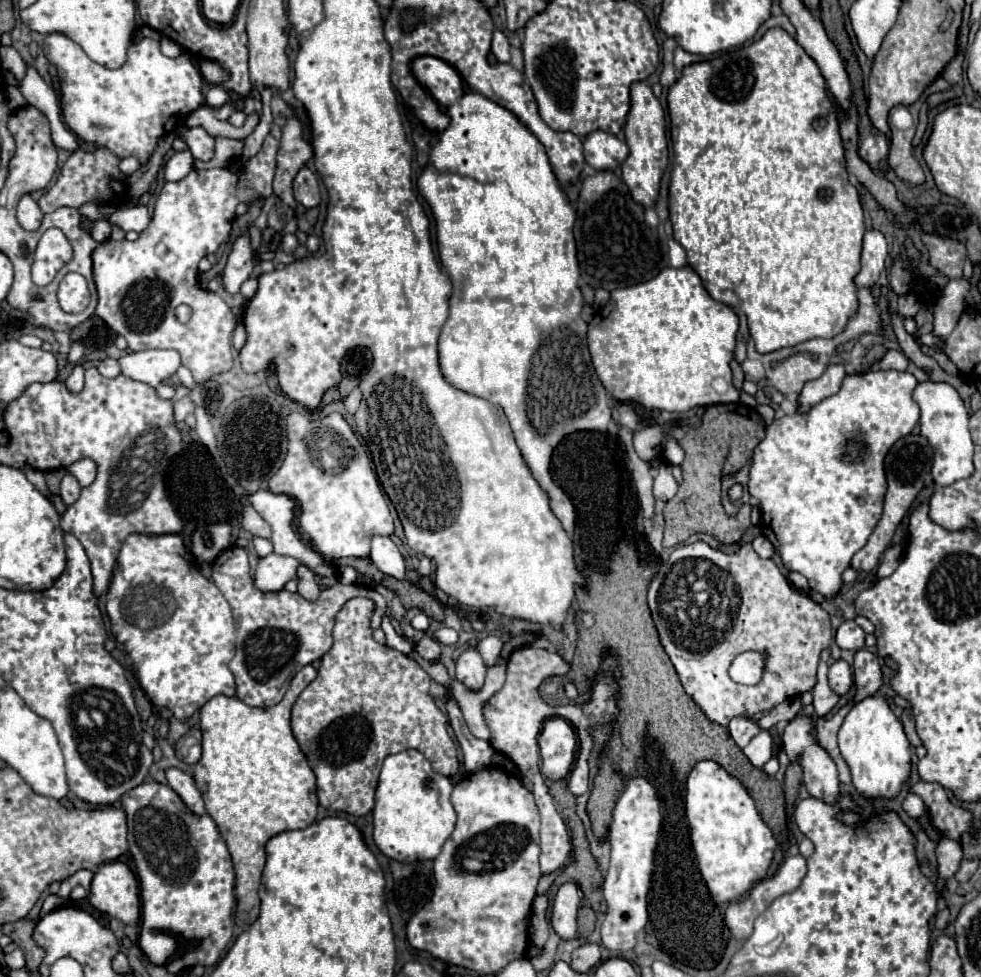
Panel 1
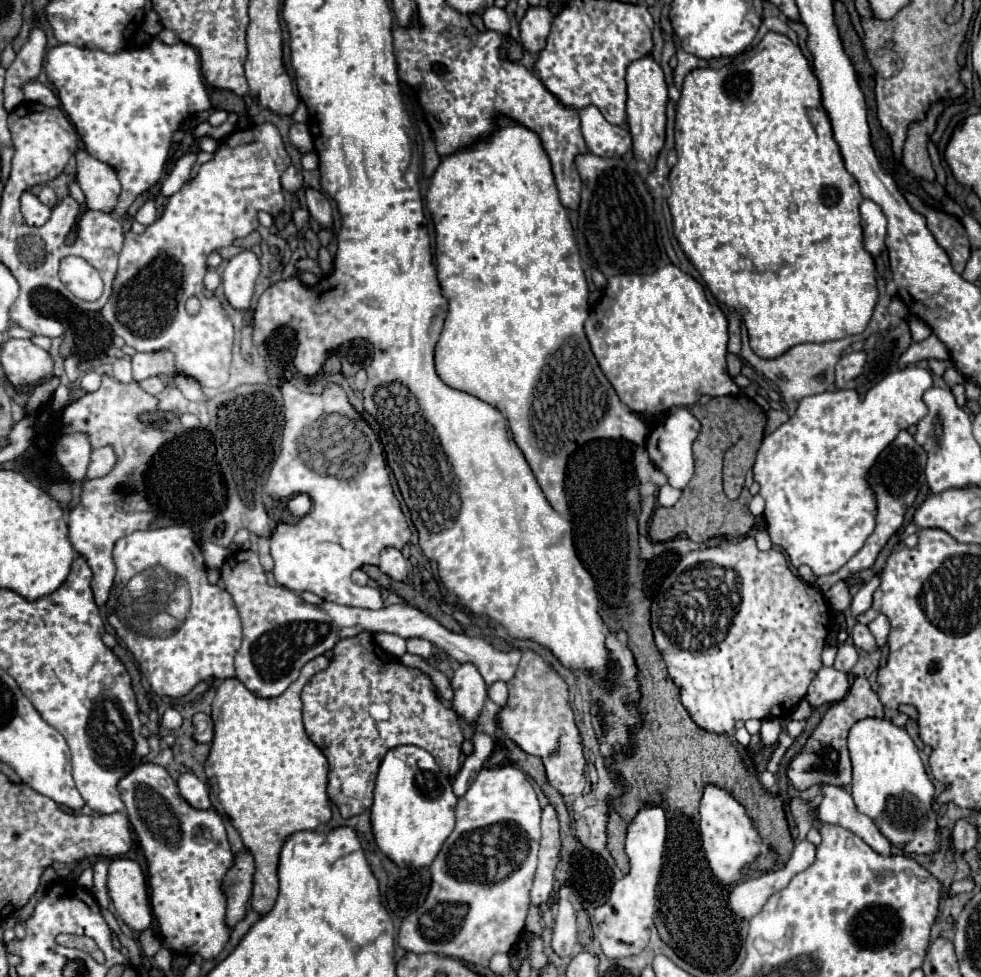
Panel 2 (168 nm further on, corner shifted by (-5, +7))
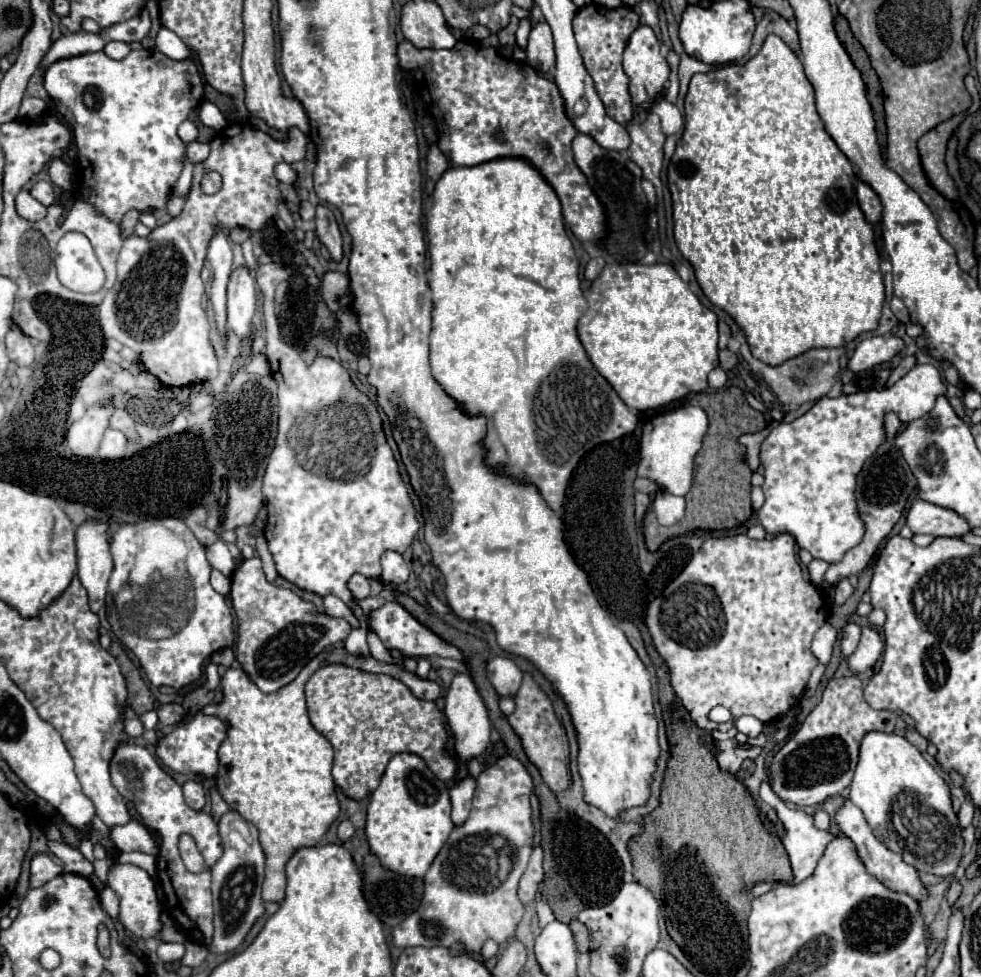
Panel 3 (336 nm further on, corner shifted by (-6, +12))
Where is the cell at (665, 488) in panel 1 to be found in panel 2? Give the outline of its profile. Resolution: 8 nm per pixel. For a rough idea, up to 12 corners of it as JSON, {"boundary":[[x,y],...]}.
{"boundary":[[669,484],[661,486],[657,500],[661,506],[673,506],[681,490]]}

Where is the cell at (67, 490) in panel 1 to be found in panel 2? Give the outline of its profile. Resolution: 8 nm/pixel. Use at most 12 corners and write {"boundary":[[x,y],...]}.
{"boundary":[[85,434],[59,436],[53,454],[69,482],[85,480],[91,446]]}

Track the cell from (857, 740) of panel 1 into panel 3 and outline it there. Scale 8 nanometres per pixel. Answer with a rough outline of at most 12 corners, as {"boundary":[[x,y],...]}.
{"boundary":[[864,737],[848,799],[880,843],[948,877],[950,787],[904,737]]}

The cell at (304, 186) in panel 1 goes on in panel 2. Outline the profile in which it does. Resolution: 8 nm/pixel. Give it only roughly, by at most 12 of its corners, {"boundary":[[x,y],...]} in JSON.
{"boundary":[[307,186],[309,214],[331,228],[331,206],[319,190]]}

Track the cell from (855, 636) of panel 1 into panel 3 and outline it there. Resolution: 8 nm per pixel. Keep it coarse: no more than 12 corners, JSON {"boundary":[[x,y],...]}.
{"boundary":[[864,627],[858,649],[846,657],[854,673],[876,665],[884,651],[880,635]]}

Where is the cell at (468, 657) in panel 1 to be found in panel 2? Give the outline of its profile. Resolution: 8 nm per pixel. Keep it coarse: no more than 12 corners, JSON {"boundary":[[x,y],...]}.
{"boundary":[[473,664],[451,678],[453,710],[473,722],[487,698],[487,684]]}

